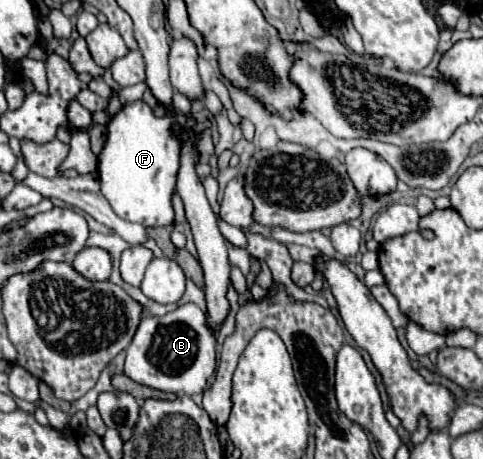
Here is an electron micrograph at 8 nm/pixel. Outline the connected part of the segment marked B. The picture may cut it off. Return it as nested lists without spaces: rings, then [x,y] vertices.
[[[187,303],[163,317],[143,317],[139,329],[127,347],[125,375],[135,383],[151,389],[195,395],[203,393],[207,381],[215,373],[215,337],[207,329],[205,313],[195,305]]]

